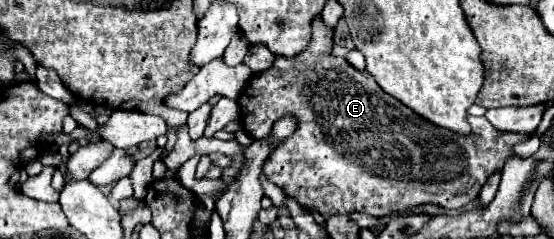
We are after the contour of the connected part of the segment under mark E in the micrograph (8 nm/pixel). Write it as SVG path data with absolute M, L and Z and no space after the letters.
M318 16L312 22L310 46L294 58L278 56L272 68L252 76L244 94L238 98L242 114L240 122L252 138L268 138L276 118L286 112L296 116L298 130L274 150L270 160L264 164L264 174L304 210L316 210L324 218L350 212L364 212L382 218L422 204L460 210L478 198L486 180L492 174L502 172L508 158L516 156L512 146L528 140L528 134L496 130L486 118L472 118L472 130L466 136L424 120L400 100L388 96L366 70L354 70L344 58L332 58L332 36L334 32L328 30Z

